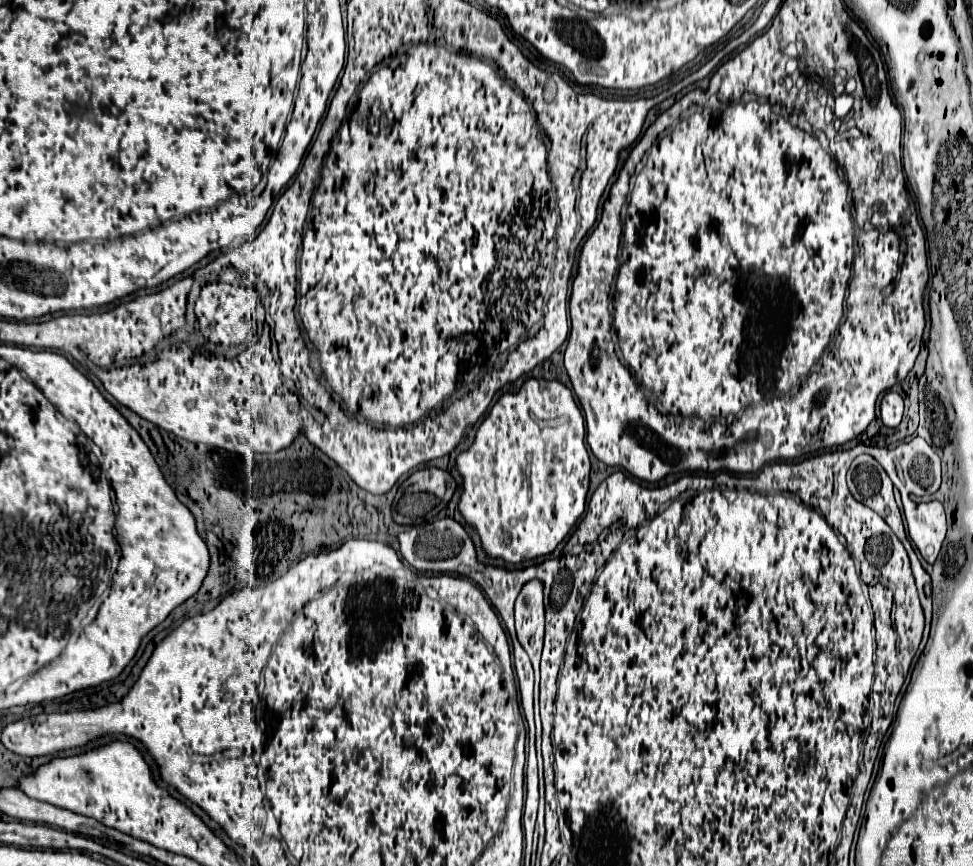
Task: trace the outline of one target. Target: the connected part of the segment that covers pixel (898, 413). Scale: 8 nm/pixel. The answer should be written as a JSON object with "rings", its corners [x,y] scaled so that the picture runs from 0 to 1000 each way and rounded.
{"rings":[[[913,452],[906,463],[904,463],[904,484],[911,493],[923,493],[927,486],[927,475],[929,475],[929,463],[923,454]]]}

